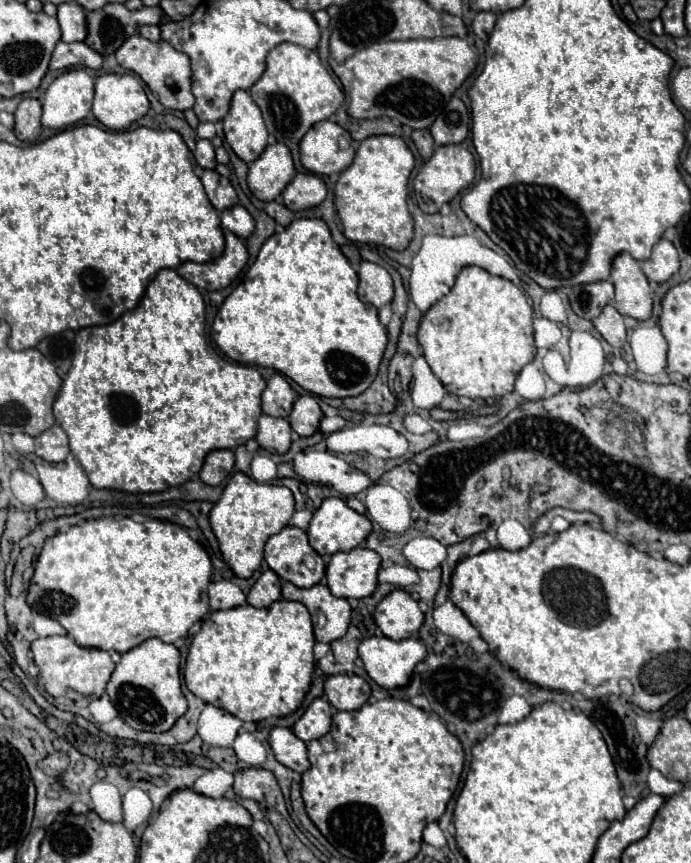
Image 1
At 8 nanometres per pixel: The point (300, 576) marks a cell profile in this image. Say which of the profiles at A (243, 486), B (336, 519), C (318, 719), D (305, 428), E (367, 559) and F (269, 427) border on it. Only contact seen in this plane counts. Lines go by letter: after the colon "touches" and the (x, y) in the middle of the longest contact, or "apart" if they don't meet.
A: touches (269, 538)
B: touches (312, 547)
C: apart
D: apart
E: touches (324, 570)
F: apart

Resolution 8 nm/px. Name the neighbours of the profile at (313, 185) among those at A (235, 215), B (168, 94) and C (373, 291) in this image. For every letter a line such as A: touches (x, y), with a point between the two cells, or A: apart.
A: apart
B: apart
C: apart

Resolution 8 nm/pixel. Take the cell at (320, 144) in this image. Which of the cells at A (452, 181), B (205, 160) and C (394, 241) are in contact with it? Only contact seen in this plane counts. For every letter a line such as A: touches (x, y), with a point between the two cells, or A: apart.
A: apart
B: apart
C: touches (350, 163)

